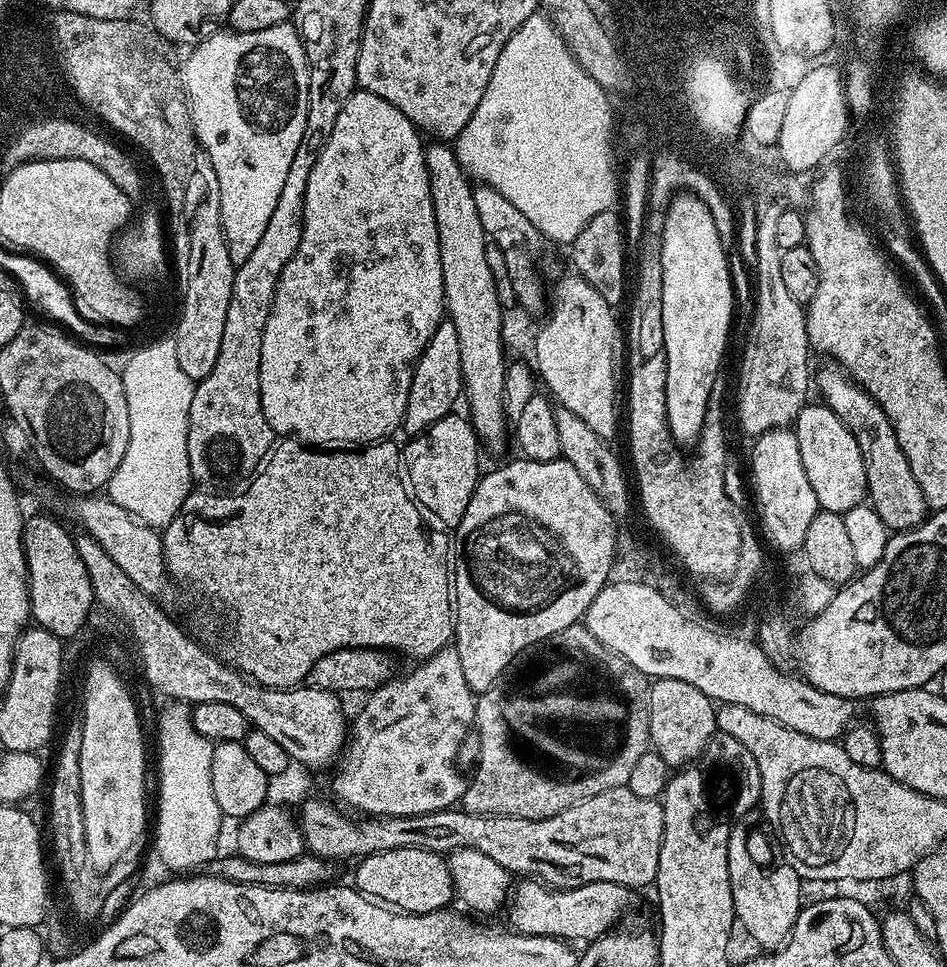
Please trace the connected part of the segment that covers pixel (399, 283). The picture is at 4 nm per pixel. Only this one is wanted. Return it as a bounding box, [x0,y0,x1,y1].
[260,90,445,446]

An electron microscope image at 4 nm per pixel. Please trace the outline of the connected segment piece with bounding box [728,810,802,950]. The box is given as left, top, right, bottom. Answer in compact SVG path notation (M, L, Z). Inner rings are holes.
M753 810L746 815L739 817L735 821L734 827L731 829L728 838L728 869L730 870L730 890L734 898L734 910L736 911L736 919L739 927L744 927L748 931L748 936L756 944L761 944L761 949L775 950L781 944L787 941L789 934L792 933L792 927L796 925L796 919L802 907L802 899L800 900L800 887L802 881L800 876L789 866L783 862L777 862L773 868L763 868L760 865L758 857L752 853L752 848L748 845L748 835L755 830L759 824L762 824L762 816L759 811Z

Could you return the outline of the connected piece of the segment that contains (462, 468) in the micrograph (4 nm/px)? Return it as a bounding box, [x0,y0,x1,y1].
[402,414,482,534]

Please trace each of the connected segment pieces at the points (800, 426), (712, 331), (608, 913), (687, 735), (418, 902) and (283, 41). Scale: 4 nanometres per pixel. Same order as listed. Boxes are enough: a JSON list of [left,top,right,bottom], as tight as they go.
[[794,402,868,514],[661,194,732,445],[506,878,633,942],[648,678,718,770],[356,848,454,914],[182,23,308,266]]

